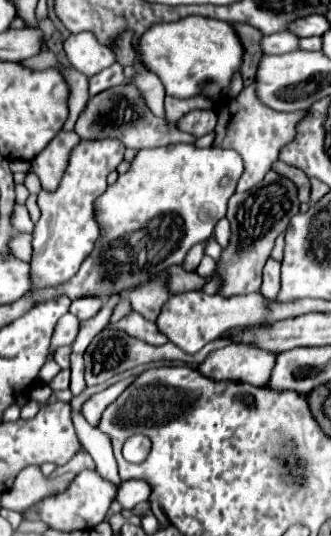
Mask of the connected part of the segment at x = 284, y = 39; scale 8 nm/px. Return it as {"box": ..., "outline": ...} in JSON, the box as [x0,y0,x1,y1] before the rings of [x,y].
{"box":[260,31,298,55],"outline":[[[280,31],[272,35],[264,35],[260,41],[260,47],[266,55],[282,55],[298,49],[298,37],[290,31]]]}

